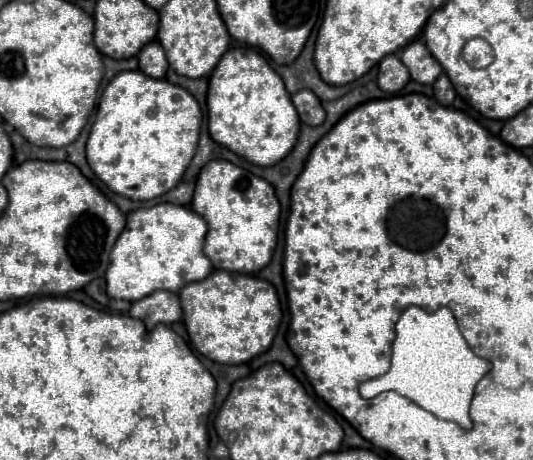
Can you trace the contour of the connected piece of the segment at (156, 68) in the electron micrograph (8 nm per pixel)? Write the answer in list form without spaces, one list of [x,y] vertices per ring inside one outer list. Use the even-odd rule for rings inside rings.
[[[151,41],[143,51],[139,51],[139,69],[153,79],[163,79],[167,73],[167,57],[159,41]]]

